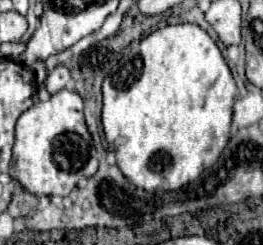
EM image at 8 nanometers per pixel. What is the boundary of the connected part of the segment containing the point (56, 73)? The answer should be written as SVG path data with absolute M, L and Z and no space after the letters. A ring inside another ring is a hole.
M56 66L52 70L52 74L46 78L46 88L48 88L50 94L56 94L58 90L70 86L70 82L72 82L72 76L70 76L68 68L66 66Z

